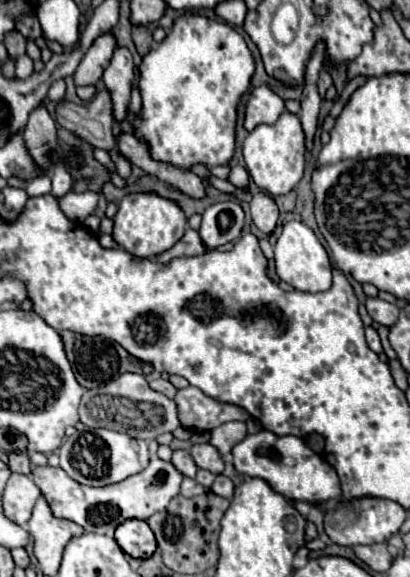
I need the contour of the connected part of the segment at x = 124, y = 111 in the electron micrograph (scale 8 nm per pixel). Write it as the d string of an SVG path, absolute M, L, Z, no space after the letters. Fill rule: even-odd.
M118 47L114 51L114 57L104 71L104 85L110 91L112 103L114 103L114 119L120 123L128 115L128 105L130 105L130 91L132 85L136 83L136 73L134 73L134 63L132 55L128 49Z

